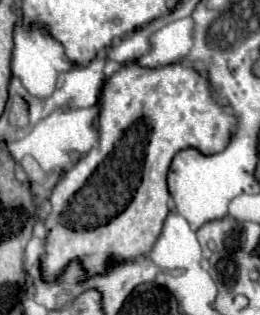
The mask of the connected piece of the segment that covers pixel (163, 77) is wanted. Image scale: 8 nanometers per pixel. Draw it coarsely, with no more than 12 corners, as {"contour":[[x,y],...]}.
{"contour":[[182,64],[106,80],[98,146],[56,182],[42,280],[146,256],[186,148],[236,118]]}

